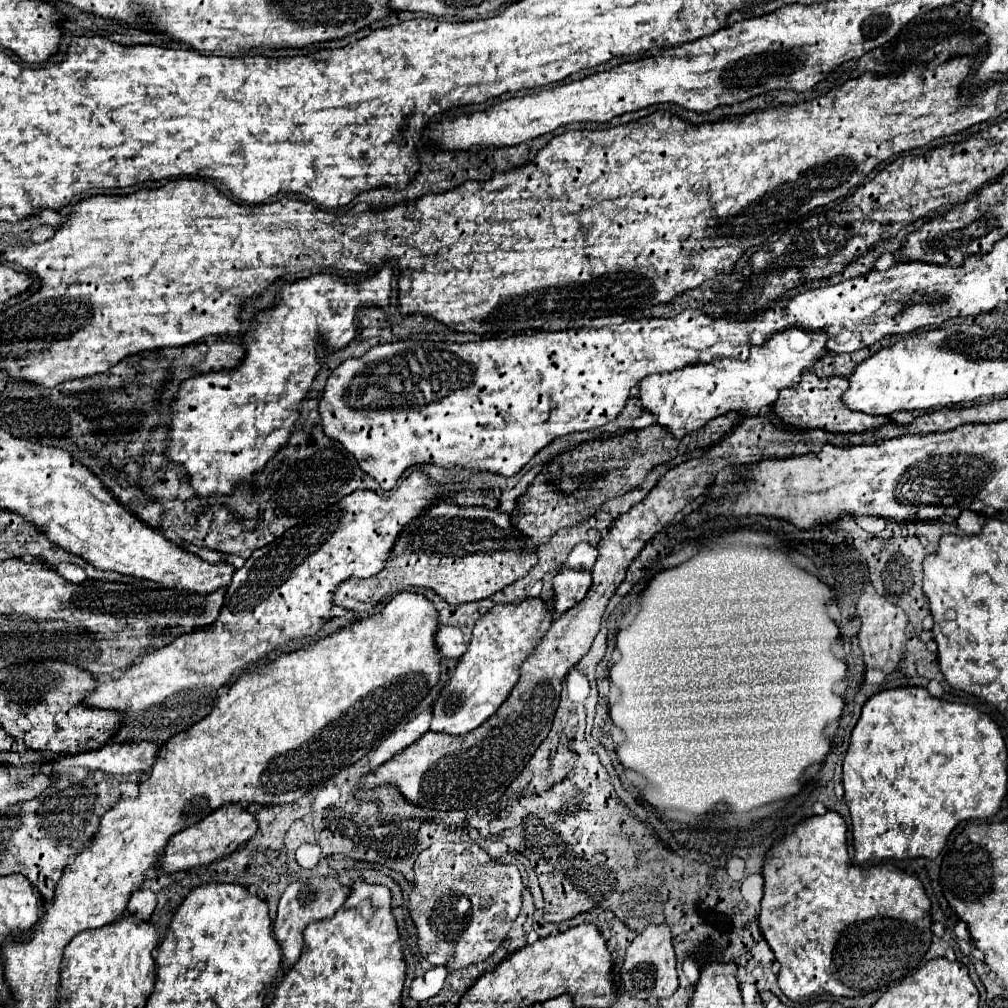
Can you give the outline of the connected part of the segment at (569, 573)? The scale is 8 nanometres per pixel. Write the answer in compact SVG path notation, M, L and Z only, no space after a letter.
M562 569L554 577L554 593L556 593L556 603L554 609L558 615L566 613L572 609L580 599L588 593L592 585L592 577L588 571L576 571L576 569Z

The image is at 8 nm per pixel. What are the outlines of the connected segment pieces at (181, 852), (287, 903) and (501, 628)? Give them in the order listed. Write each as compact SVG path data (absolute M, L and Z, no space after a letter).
M226 805L216 811L212 811L208 817L198 821L192 827L186 827L184 831L178 831L166 845L166 851L158 859L158 865L164 873L176 873L176 871L188 871L198 865L208 865L212 861L218 861L226 855L230 855L234 849L238 849L242 843L246 843L254 833L258 825L252 813L248 813L240 805Z
M314 877L314 879L306 879L306 881L296 881L286 887L286 891L282 893L280 903L278 903L278 917L274 921L274 935L282 947L282 953L284 953L288 967L294 965L294 961L298 961L298 957L302 953L302 947L304 947L302 931L310 923L330 919L342 907L346 897L348 897L348 891L334 877Z
M526 599L516 605L498 605L482 615L474 625L468 651L460 657L454 675L442 689L444 695L432 707L430 731L464 735L494 715L516 685L518 669L532 653L538 625L544 619L550 619L550 615L542 599Z

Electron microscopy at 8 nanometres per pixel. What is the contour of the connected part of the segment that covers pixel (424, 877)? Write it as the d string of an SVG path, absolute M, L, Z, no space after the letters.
M438 841L424 849L414 863L414 889L408 899L408 913L418 931L418 947L422 957L436 967L462 969L488 959L498 945L506 939L506 933L522 907L522 877L516 865L504 865L488 855L486 849L474 841L452 843Z

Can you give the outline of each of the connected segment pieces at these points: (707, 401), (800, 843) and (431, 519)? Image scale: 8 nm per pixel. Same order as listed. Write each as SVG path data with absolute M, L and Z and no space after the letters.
M786 329L776 333L762 347L752 347L746 361L720 359L718 363L698 363L682 371L648 375L638 385L638 399L646 411L656 415L656 423L668 427L676 439L698 431L710 419L728 411L742 411L744 415L758 415L762 407L778 399L780 389L796 387L800 373L814 369L816 361L826 353L828 335L824 331Z
M836 811L814 815L770 849L762 869L764 897L758 923L776 961L782 965L778 985L796 1003L806 1003L816 995L862 997L870 991L886 989L894 981L914 973L930 947L930 899L920 879L894 865L872 867L872 879L868 879L866 871L850 865L846 829L846 821Z
M438 501L436 507L432 507L428 513L424 513L422 517L418 517L410 525L406 525L406 529L402 531L402 535L398 537L398 543L394 545L394 549L390 553L390 559L388 559L388 565L384 567L384 571L380 571L378 575L368 577L368 579L346 579L338 587L334 601L338 605L342 605L344 599L352 597L352 599L364 601L364 603L382 603L384 599L394 597L408 587L430 587L444 601L448 601L452 605L480 601L480 599L486 599L486 597L494 595L496 591L504 589L506 585L526 577L530 573L530 569L538 563L536 551L526 549L526 543L528 543L528 537L522 535L510 523L510 515L506 515L498 509L460 507L454 503Z

